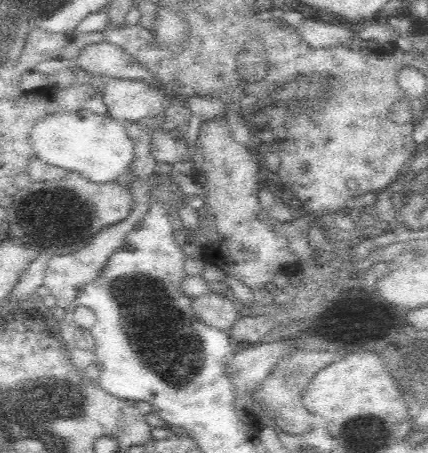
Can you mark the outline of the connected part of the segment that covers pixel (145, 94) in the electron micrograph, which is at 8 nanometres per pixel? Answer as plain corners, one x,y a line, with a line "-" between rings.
107,78
101,96
109,108
109,116
119,122
139,122
145,116
157,116
169,102
161,86
125,78

